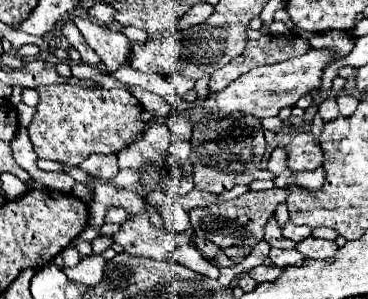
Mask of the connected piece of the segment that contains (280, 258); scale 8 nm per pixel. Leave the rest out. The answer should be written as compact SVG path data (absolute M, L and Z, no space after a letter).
M271 248L269 260L271 260L275 266L283 268L283 266L291 266L291 264L297 264L297 266L299 266L299 262L305 260L305 258L303 258L301 254L297 254L297 250L279 250L279 248Z

